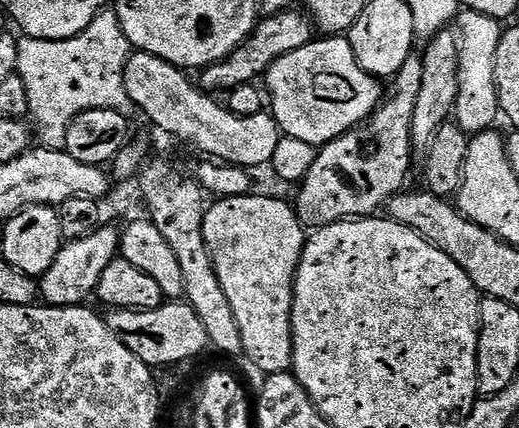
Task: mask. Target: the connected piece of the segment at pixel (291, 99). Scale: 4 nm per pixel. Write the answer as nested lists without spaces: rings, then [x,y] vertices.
[[[322,37],[277,59],[265,75],[269,108],[282,133],[316,148],[370,119],[383,99],[380,81],[363,70],[348,37]]]

